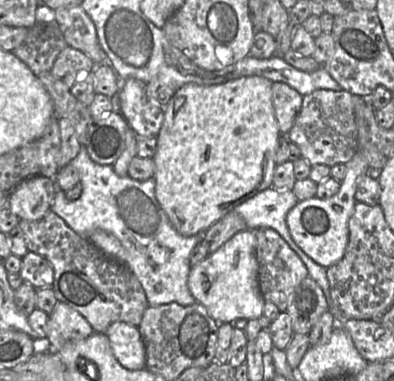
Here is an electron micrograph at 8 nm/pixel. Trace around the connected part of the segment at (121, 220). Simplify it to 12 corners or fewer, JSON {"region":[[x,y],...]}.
{"region":[[81,144],[81,195],[50,210],[80,236],[116,236],[150,306],[196,301],[183,236],[154,177],[118,176]]}

